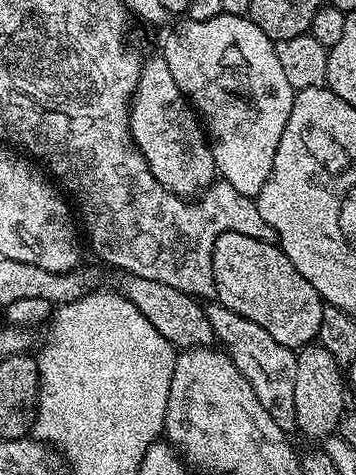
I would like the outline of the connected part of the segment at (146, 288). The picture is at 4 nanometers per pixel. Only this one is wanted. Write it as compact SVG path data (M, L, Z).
M125 272L119 273L117 277L118 293L132 300L132 304L140 308L144 320L148 320L148 324L152 324L152 328L156 328L156 332L160 332L160 336L164 336L164 340L168 340L171 346L184 351L196 350L199 346L213 347L215 345L214 329L206 315L206 306L199 299L180 292L180 288L160 284L160 280L144 280L144 276Z

